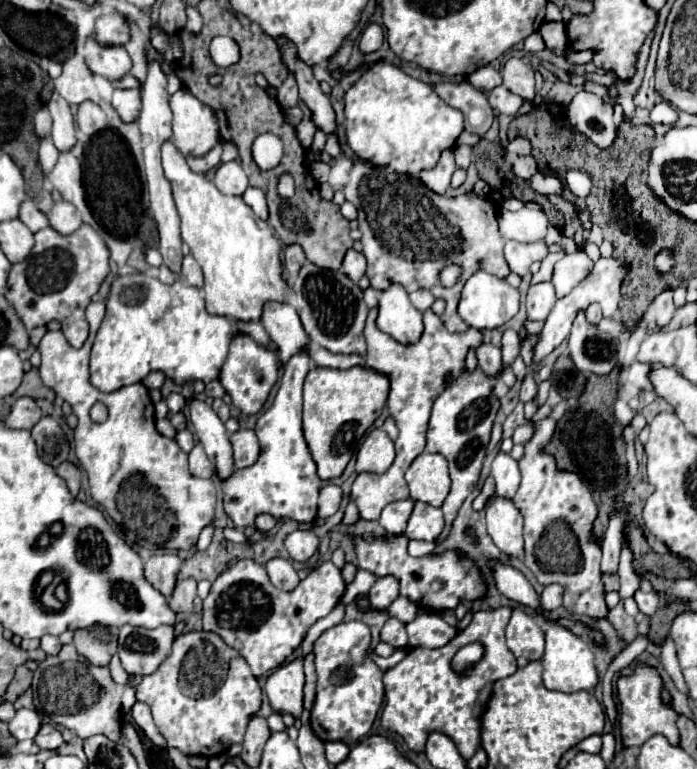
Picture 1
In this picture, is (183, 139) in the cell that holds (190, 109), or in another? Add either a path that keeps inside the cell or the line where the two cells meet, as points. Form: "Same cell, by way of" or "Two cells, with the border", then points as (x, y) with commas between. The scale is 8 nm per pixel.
Same cell, by way of (192, 125)

